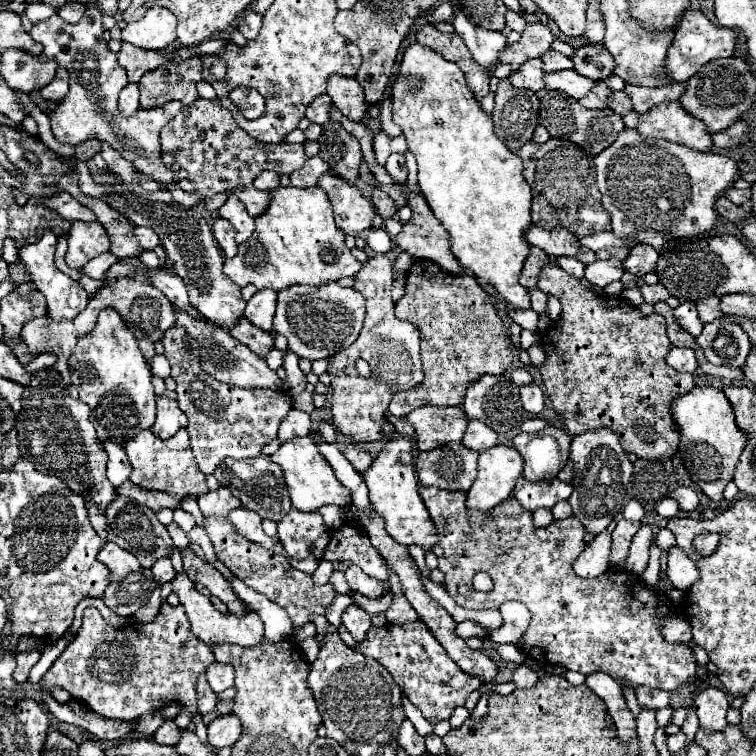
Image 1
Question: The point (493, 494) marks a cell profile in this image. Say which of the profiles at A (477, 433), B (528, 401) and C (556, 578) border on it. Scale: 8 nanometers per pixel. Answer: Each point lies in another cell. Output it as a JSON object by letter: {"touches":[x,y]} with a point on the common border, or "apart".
{"A":{"touches":[489,448]},"B":"apart","C":{"touches":[472,510]}}

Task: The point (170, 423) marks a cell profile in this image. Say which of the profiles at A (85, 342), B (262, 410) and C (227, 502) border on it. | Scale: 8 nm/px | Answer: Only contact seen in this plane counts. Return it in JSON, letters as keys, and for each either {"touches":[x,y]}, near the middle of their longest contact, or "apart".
{"A":{"touches":[156,413]},"B":{"touches":[183,412]},"C":"apart"}

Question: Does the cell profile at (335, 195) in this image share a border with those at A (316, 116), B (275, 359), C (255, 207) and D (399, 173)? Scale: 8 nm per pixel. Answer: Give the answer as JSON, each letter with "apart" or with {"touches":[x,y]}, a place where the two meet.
{"A":"apart","B":"apart","C":"apart","D":"apart"}

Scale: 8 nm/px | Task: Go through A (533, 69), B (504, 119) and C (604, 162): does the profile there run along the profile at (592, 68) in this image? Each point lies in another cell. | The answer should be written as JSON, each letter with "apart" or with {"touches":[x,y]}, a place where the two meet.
{"A":"apart","B":"apart","C":"apart"}

